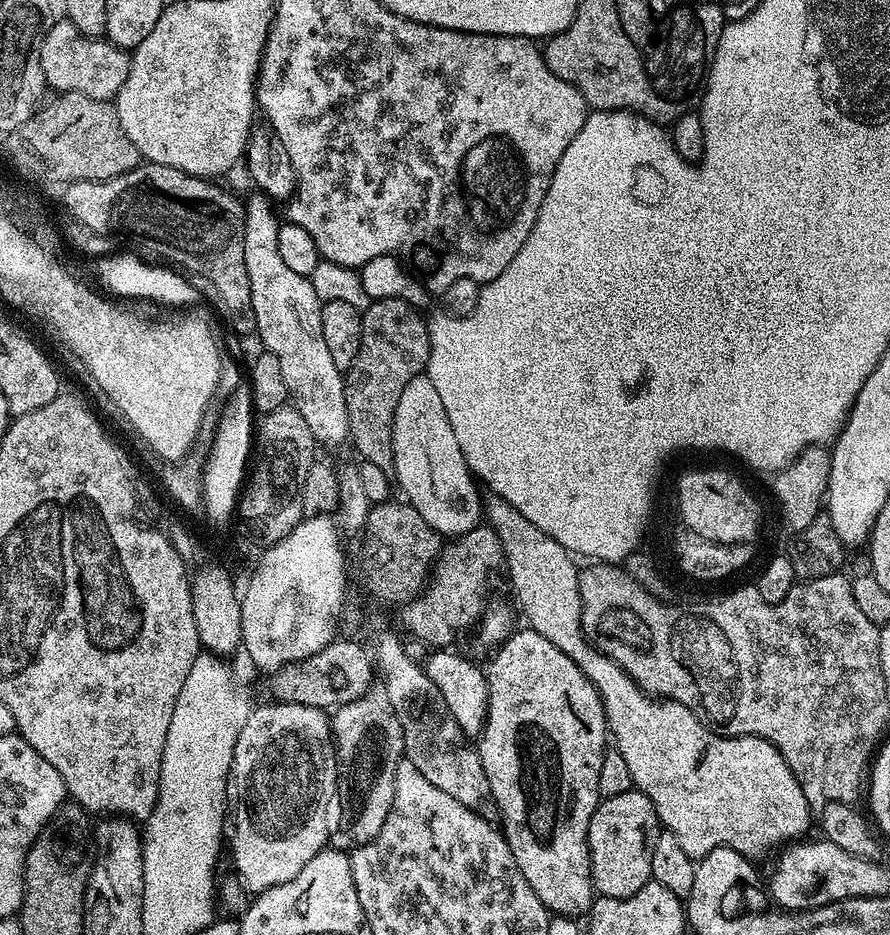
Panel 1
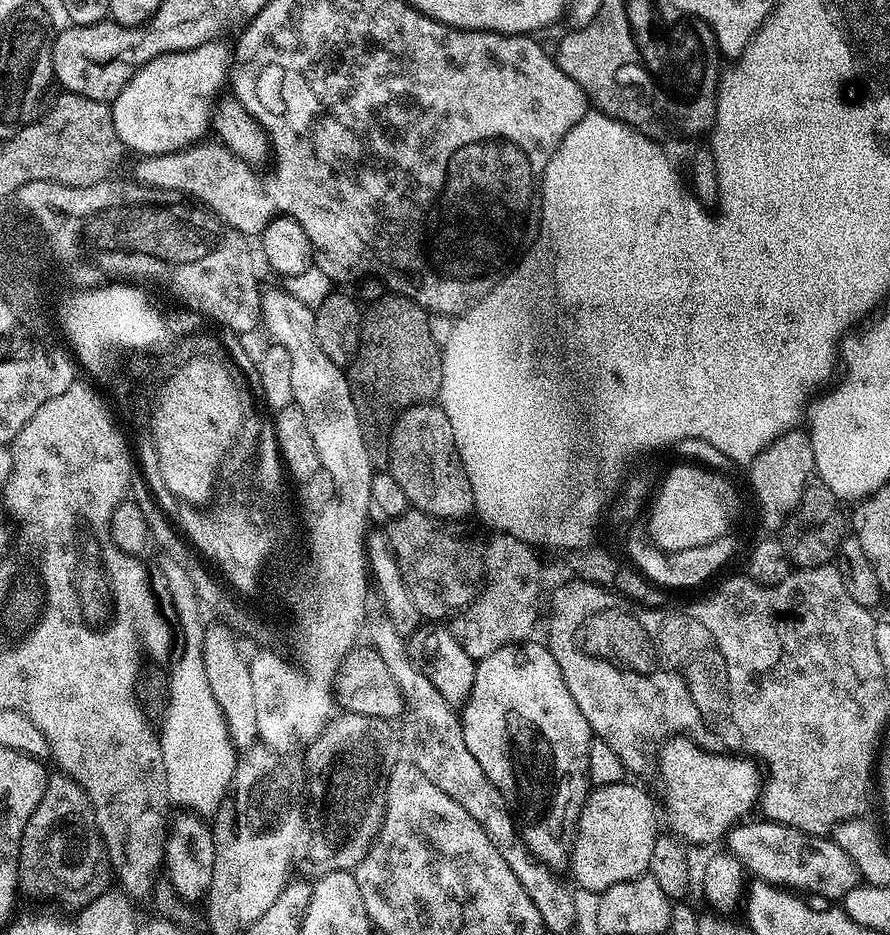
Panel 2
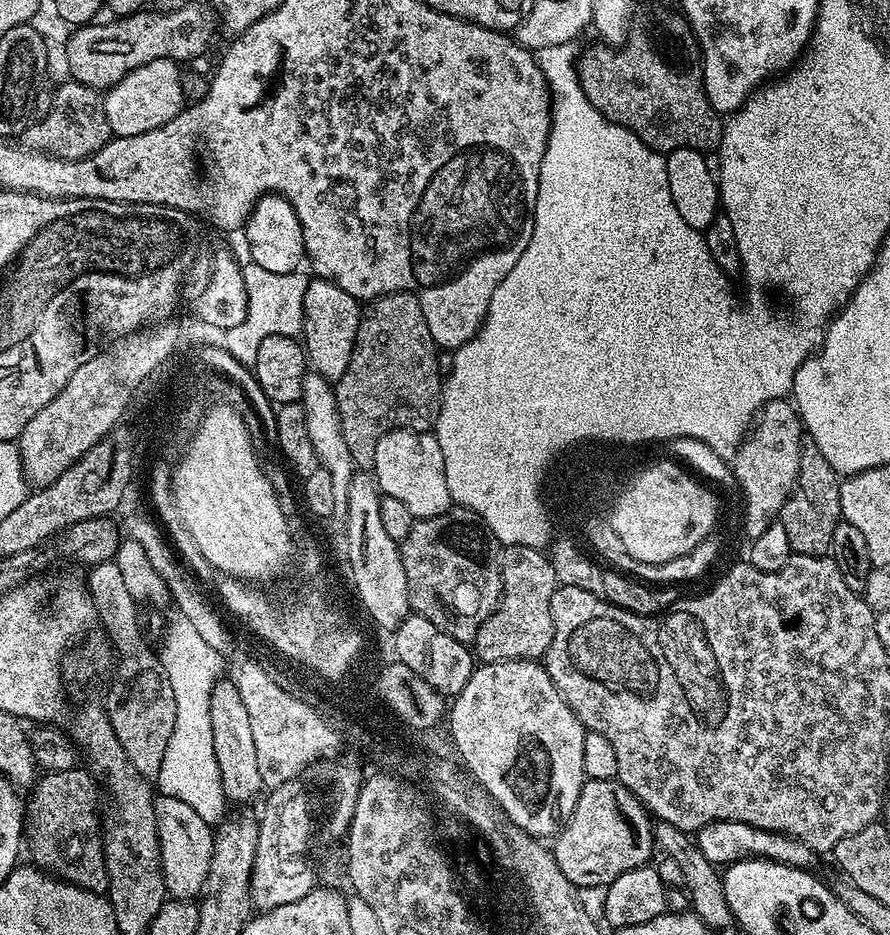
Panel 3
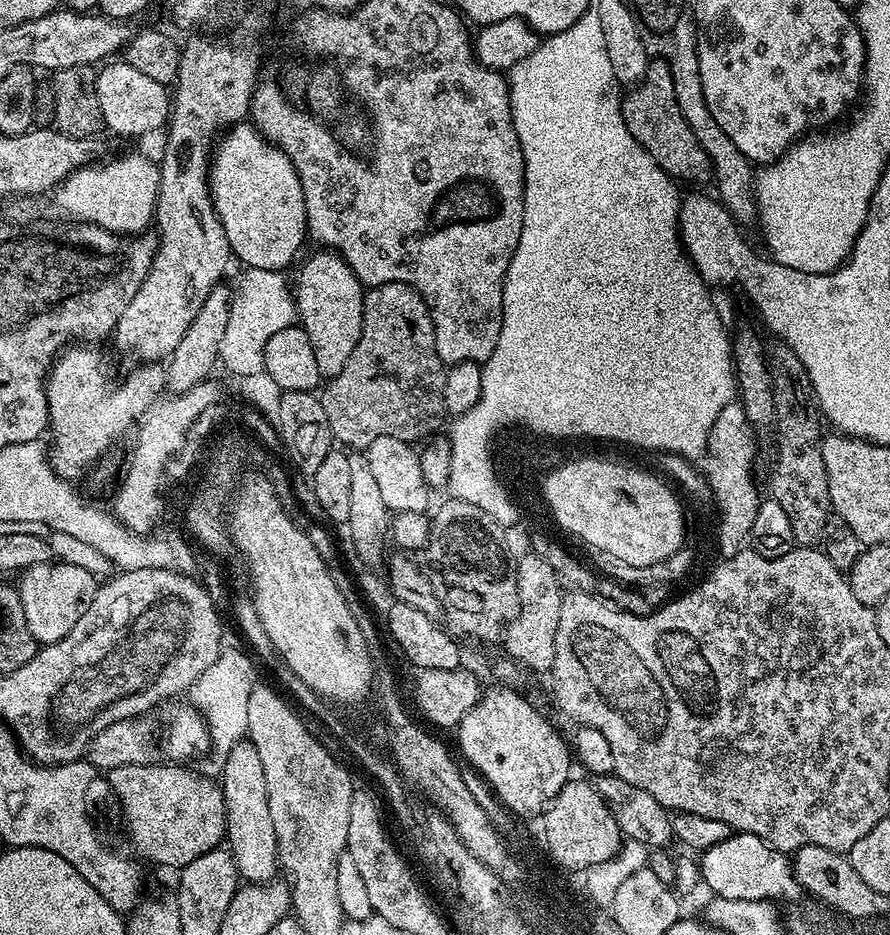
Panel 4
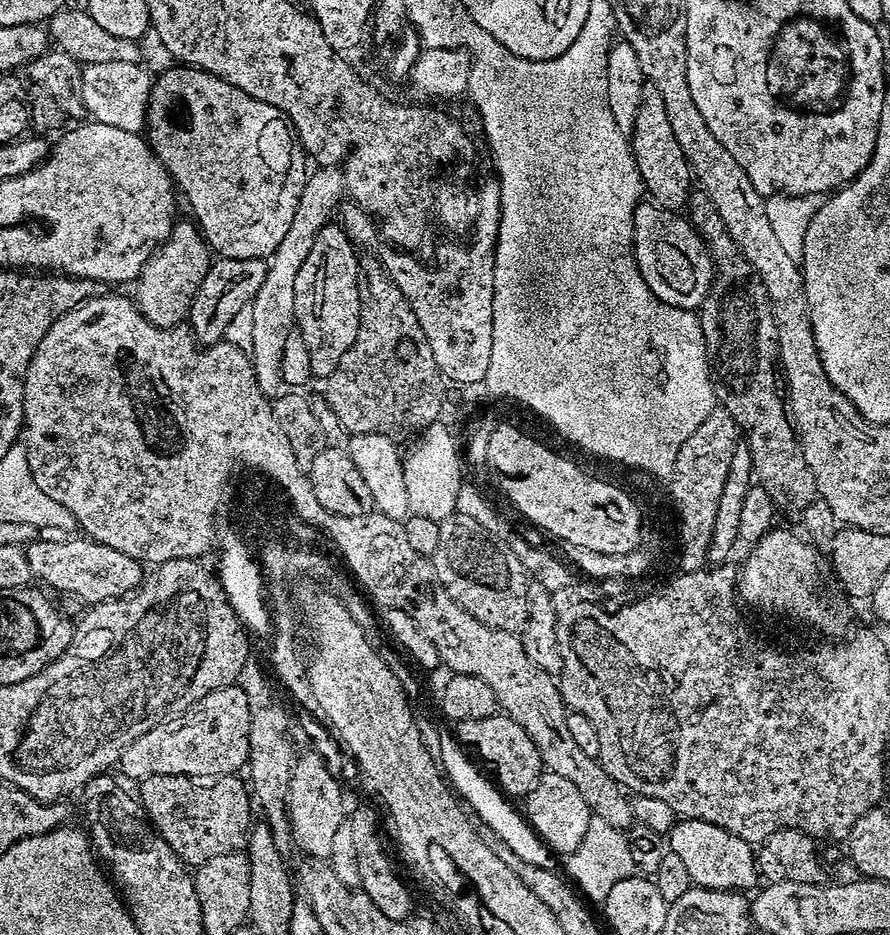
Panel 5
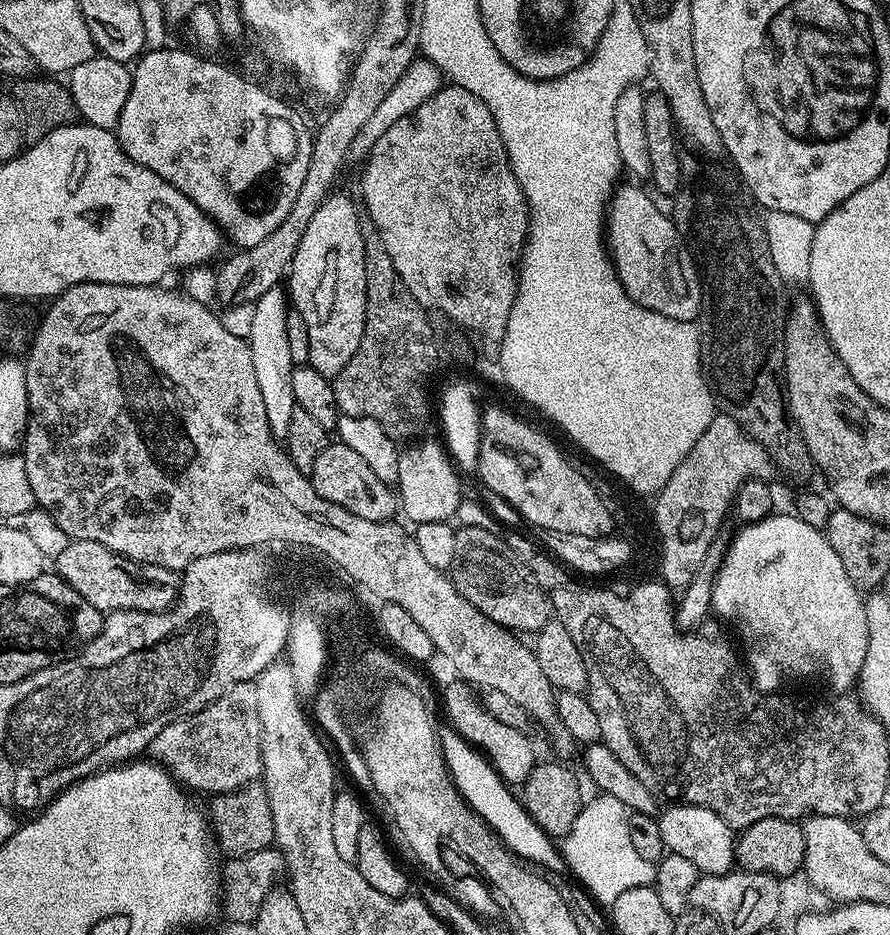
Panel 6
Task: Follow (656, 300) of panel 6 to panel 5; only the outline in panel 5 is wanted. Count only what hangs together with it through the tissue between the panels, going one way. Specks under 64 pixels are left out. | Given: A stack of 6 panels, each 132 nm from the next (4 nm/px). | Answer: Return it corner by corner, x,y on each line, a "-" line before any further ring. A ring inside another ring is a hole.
651,202
637,204
632,221
636,265
642,278
651,284
652,294
679,308
699,309
706,290
712,286
714,263
706,251
703,237
692,227
692,221
679,211
657,208

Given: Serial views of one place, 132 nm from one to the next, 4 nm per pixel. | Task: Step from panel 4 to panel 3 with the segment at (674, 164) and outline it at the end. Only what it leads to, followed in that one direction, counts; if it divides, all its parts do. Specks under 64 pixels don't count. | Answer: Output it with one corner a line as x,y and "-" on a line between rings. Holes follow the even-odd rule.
660,12
656,25
652,28
652,44
646,37
629,39
623,46
613,46
596,42
593,48
579,53
576,73
582,90
591,104
610,122
629,128
646,146
654,151
667,154
679,148
693,148
705,154
719,149
720,139
724,136
721,113
715,112
704,93
704,74
700,46
696,35
686,23
683,15

